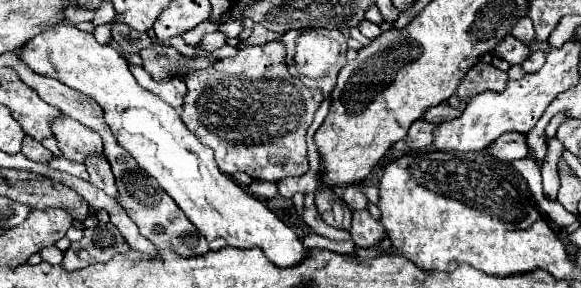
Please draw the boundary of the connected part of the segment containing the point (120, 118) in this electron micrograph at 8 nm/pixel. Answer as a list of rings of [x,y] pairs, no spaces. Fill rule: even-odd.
[[[59,23],[33,37],[19,55],[35,73],[53,77],[95,99],[105,109],[105,121],[113,129],[119,145],[137,159],[145,173],[157,179],[207,241],[223,237],[229,247],[259,247],[265,257],[281,269],[295,267],[307,257],[297,233],[221,173],[213,151],[201,145],[169,103],[137,83],[127,61],[113,47],[99,45],[91,33],[83,33],[69,23]]]

